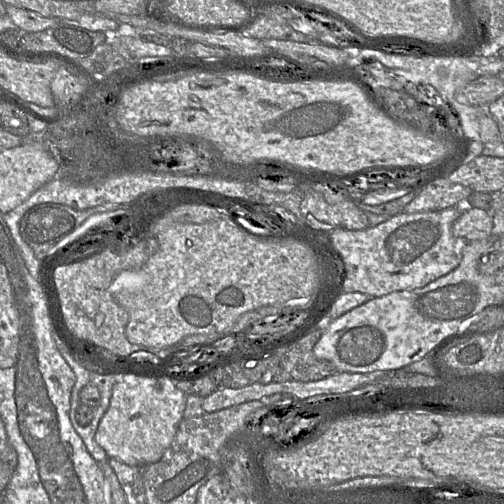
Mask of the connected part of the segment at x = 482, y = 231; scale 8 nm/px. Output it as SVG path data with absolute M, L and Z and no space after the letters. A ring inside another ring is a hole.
M470 208L461 213L452 225L452 233L467 241L482 240L490 236L493 228L491 214L480 208Z

